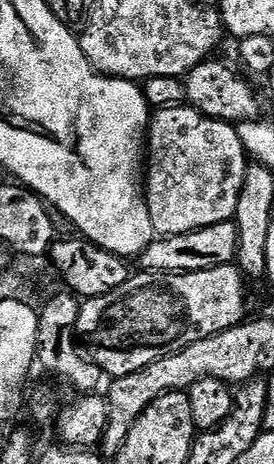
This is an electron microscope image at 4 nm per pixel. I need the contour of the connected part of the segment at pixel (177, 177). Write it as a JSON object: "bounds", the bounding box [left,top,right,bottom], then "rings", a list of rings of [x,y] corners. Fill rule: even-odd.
{"bounds":[146,107,250,237],"rings":[[[191,107],[159,110],[151,120],[150,136],[146,141],[146,196],[157,234],[160,237],[173,237],[233,220],[247,179],[250,166],[248,157],[249,150],[235,124],[207,117]]]}

